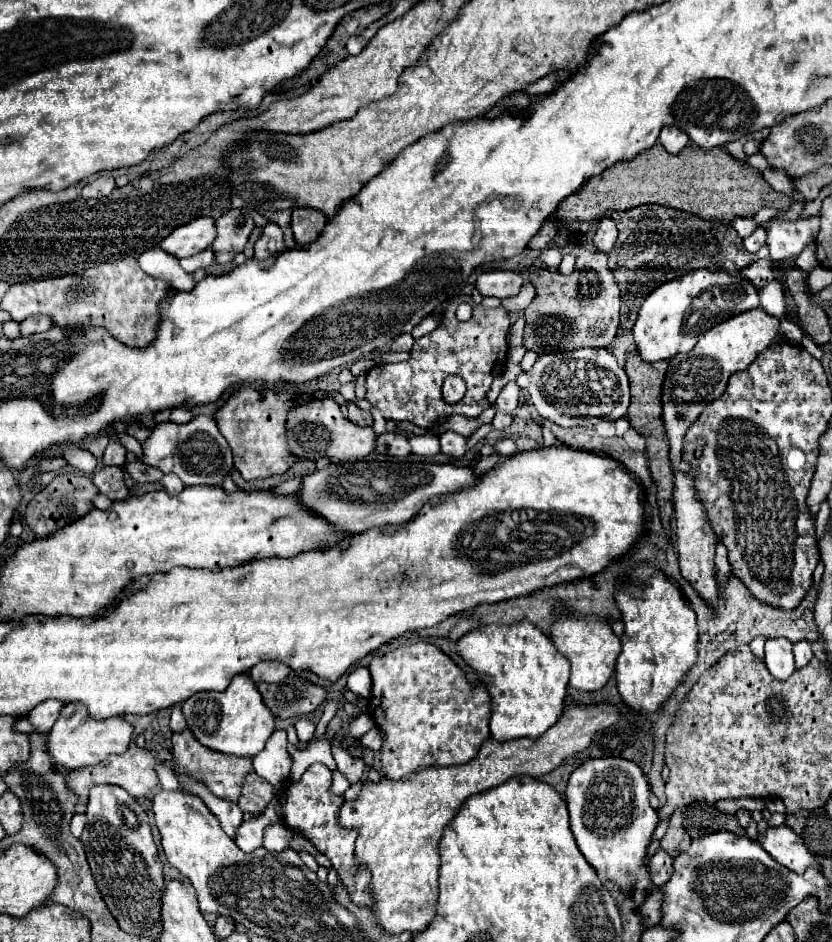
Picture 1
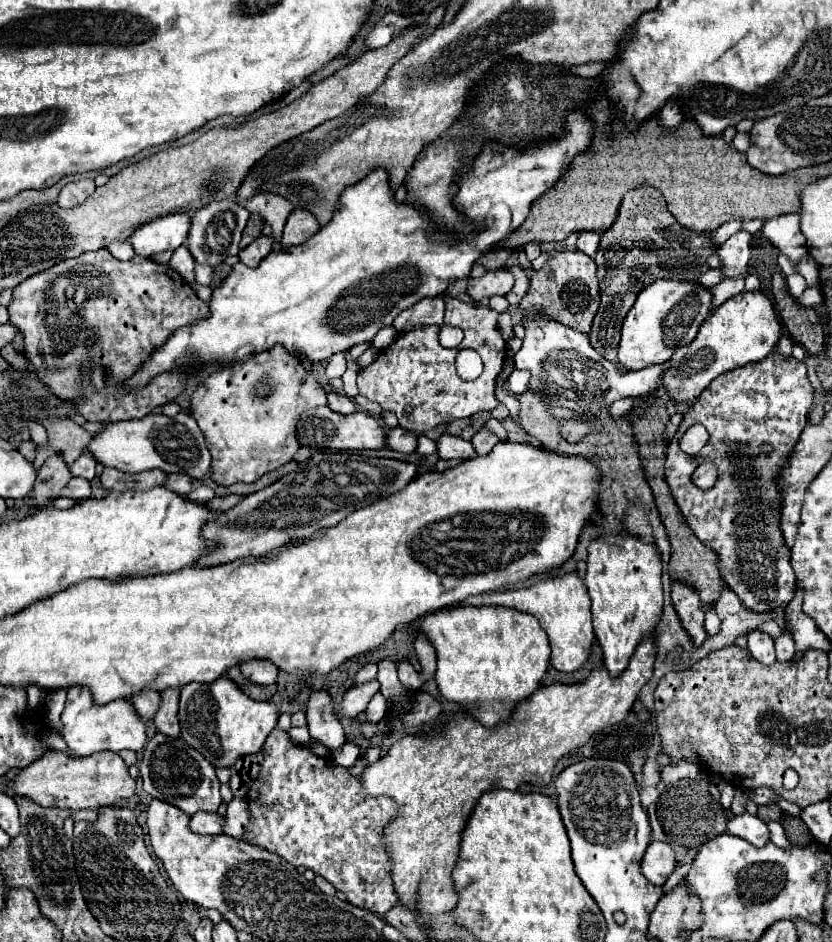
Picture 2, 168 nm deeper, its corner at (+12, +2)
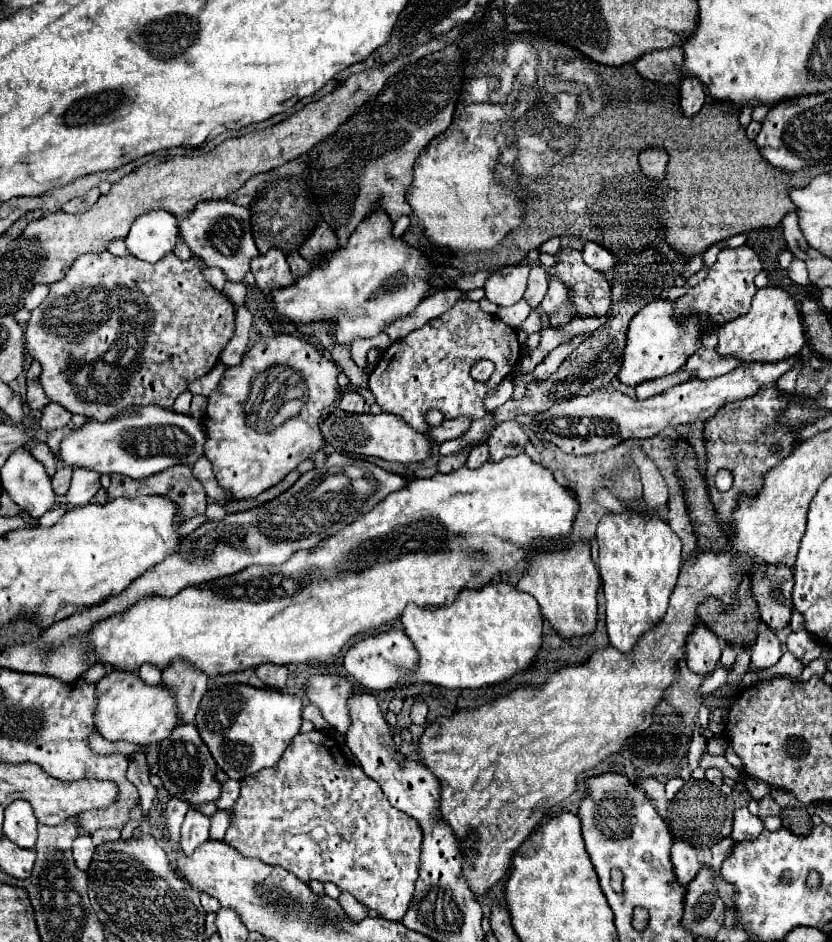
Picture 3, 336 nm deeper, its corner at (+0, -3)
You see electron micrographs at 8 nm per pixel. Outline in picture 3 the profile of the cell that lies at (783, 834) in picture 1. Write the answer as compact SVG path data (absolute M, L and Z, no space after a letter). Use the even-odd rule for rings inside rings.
M740 808L734 812L734 830L732 838L736 842L742 840L754 840L764 832L764 822L758 816L752 816L748 808Z

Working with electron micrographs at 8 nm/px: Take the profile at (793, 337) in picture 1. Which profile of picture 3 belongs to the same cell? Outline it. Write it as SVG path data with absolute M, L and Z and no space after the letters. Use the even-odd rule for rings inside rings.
M792 366L784 376L780 376L780 380L776 382L778 390L786 392L786 394L792 394L794 392L794 386L796 386L796 378L798 374L802 372L802 366Z

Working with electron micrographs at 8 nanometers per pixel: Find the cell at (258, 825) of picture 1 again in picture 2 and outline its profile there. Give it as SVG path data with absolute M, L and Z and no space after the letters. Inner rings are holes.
M194 813L190 815L190 823L188 823L190 831L198 835L220 835L222 825L224 825L224 817L216 813Z

